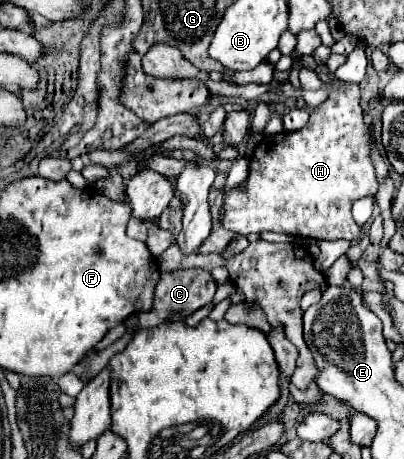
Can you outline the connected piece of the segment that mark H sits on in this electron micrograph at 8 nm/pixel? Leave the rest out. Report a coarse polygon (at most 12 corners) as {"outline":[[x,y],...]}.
{"outline":[[359,85],[265,137],[223,227],[359,239],[377,193]]}

